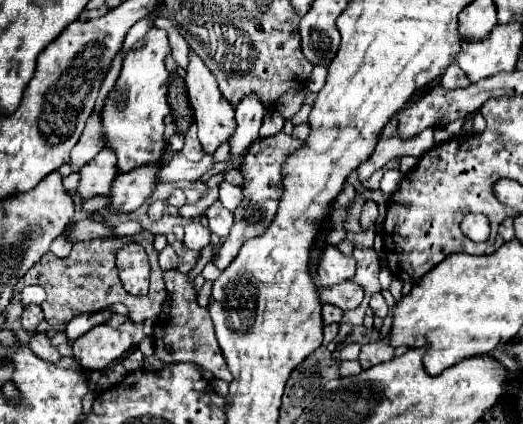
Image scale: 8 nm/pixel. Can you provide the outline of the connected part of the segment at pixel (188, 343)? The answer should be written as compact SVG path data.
M165 271L165 285L167 285L169 301L165 303L165 309L161 311L155 323L155 331L153 331L155 355L165 363L185 363L185 361L195 363L205 371L213 373L217 379L231 383L233 377L225 365L223 353L215 339L213 321L209 317L209 311L197 305L197 291L193 289L193 283L187 279L187 275L179 271Z

